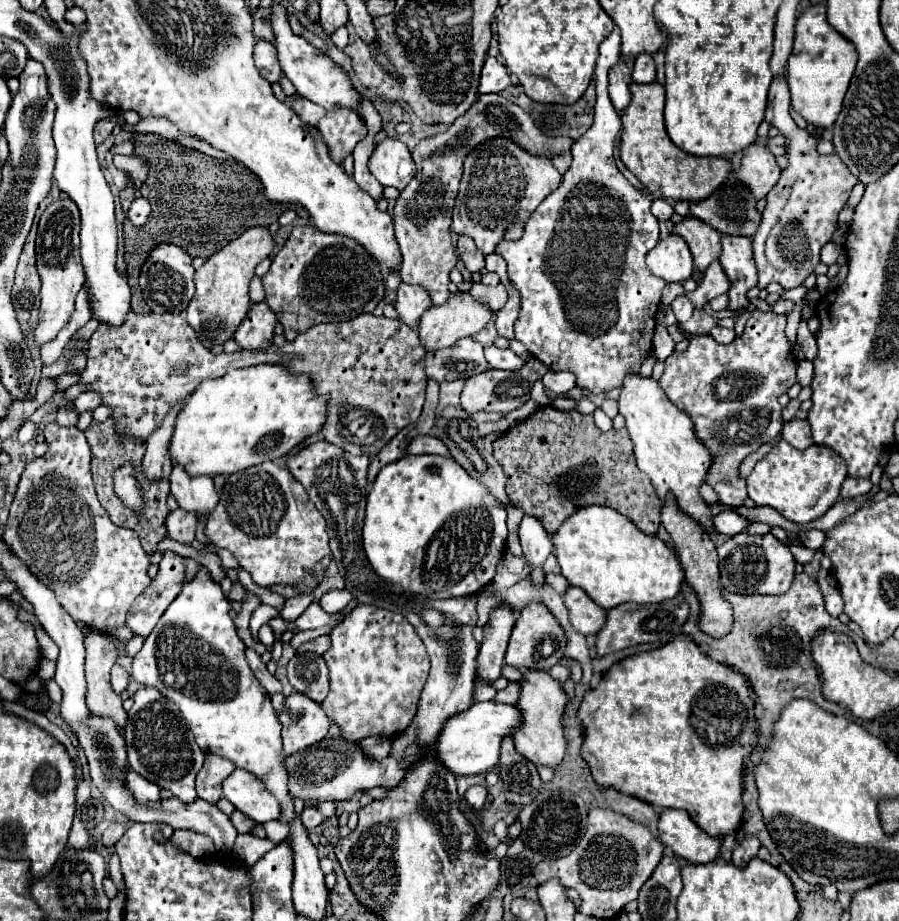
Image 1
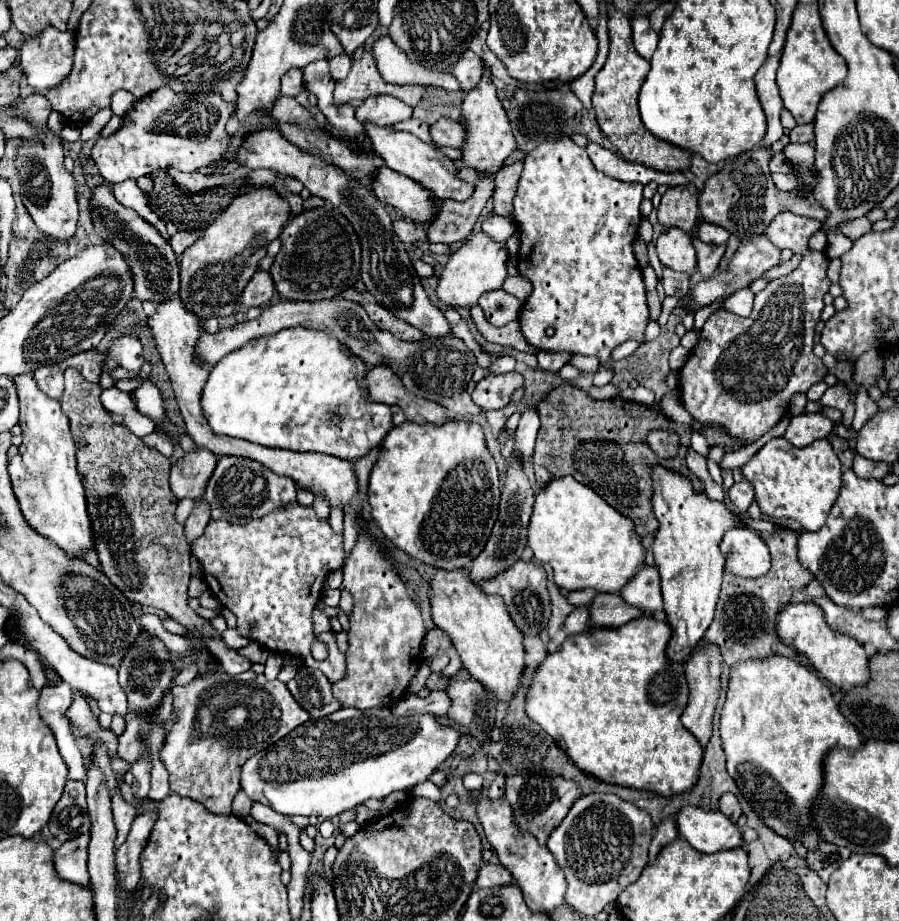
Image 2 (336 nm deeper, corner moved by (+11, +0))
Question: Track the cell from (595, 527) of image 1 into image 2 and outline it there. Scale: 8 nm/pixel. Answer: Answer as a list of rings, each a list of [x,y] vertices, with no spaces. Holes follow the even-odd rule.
[[[555,477],[537,491],[527,545],[537,561],[551,565],[555,583],[567,591],[591,587],[599,593],[617,593],[645,561],[633,521],[621,517],[593,489],[573,477]]]

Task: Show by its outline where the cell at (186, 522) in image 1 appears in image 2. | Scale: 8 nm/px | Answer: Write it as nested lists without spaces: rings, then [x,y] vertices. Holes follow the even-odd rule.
[[[197,447],[185,453],[173,467],[171,467],[171,491],[177,499],[197,499],[205,493],[205,485],[213,475],[217,465],[217,457],[205,449]]]

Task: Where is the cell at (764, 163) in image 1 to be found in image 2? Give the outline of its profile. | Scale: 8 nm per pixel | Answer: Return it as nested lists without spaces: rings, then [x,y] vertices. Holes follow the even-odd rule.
[[[767,57],[755,75],[757,95],[767,115],[767,135],[761,141],[761,145],[773,145],[783,135],[783,127],[779,123],[779,111],[783,109],[783,101],[781,101],[777,83],[775,83],[777,67],[779,67],[779,57]]]

